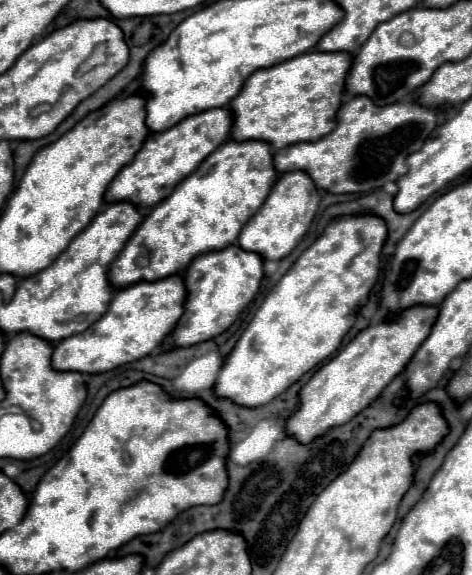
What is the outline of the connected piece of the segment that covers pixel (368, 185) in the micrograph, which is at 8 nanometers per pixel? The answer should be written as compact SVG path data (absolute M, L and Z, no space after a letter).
M363 95L351 97L339 107L335 115L337 127L329 135L325 135L315 143L295 143L291 147L275 151L273 165L275 165L275 171L279 173L305 171L313 179L317 189L325 189L329 193L369 193L385 185L385 181L395 181L403 173L403 163L407 155L411 155L411 151L419 151L423 139L433 135L433 129L437 127L435 117L437 117L437 111L421 107L419 103L413 103L413 101L375 107L375 103L371 103L371 99Z

